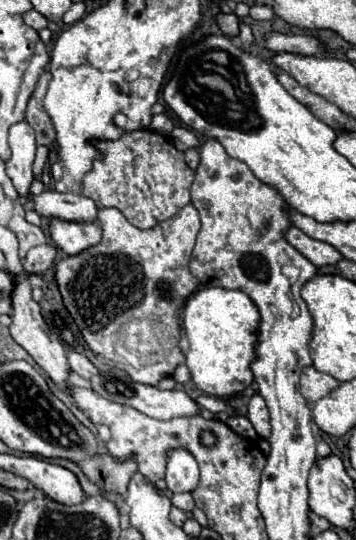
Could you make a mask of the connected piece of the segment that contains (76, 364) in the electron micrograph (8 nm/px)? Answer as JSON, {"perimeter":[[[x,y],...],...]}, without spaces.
{"perimeter":[[[71,352],[71,354],[69,354],[69,364],[71,364],[73,372],[77,372],[79,376],[83,376],[85,380],[89,380],[89,378],[95,376],[95,374],[99,374],[99,370],[91,364],[91,360],[89,360],[85,354]]]}

